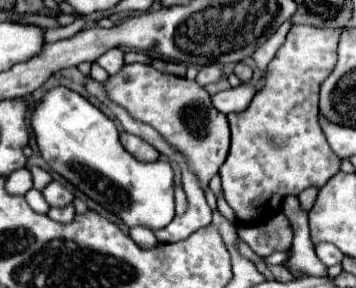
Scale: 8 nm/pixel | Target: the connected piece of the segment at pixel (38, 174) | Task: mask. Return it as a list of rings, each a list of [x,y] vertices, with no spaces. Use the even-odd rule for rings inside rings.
[[[31,166],[31,168],[29,168],[29,172],[33,174],[33,184],[35,184],[35,188],[37,188],[37,190],[43,190],[43,186],[47,186],[47,184],[53,180],[49,172],[45,172],[45,170],[37,168],[37,166]]]

